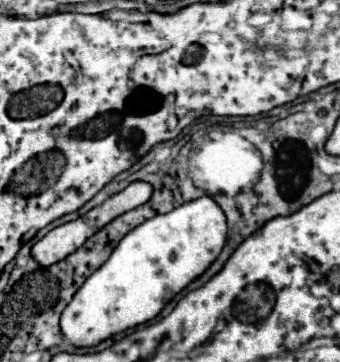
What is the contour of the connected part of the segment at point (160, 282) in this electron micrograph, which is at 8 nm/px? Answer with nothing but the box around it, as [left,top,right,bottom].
[60,196,226,346]

